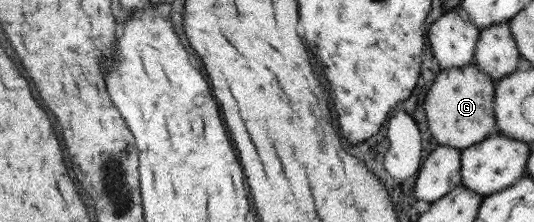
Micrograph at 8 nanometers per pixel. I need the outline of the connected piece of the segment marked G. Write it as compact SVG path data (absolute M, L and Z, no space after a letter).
M474 61L460 67L439 70L423 102L428 129L434 141L440 146L461 150L490 135L495 129L494 86L493 79Z

